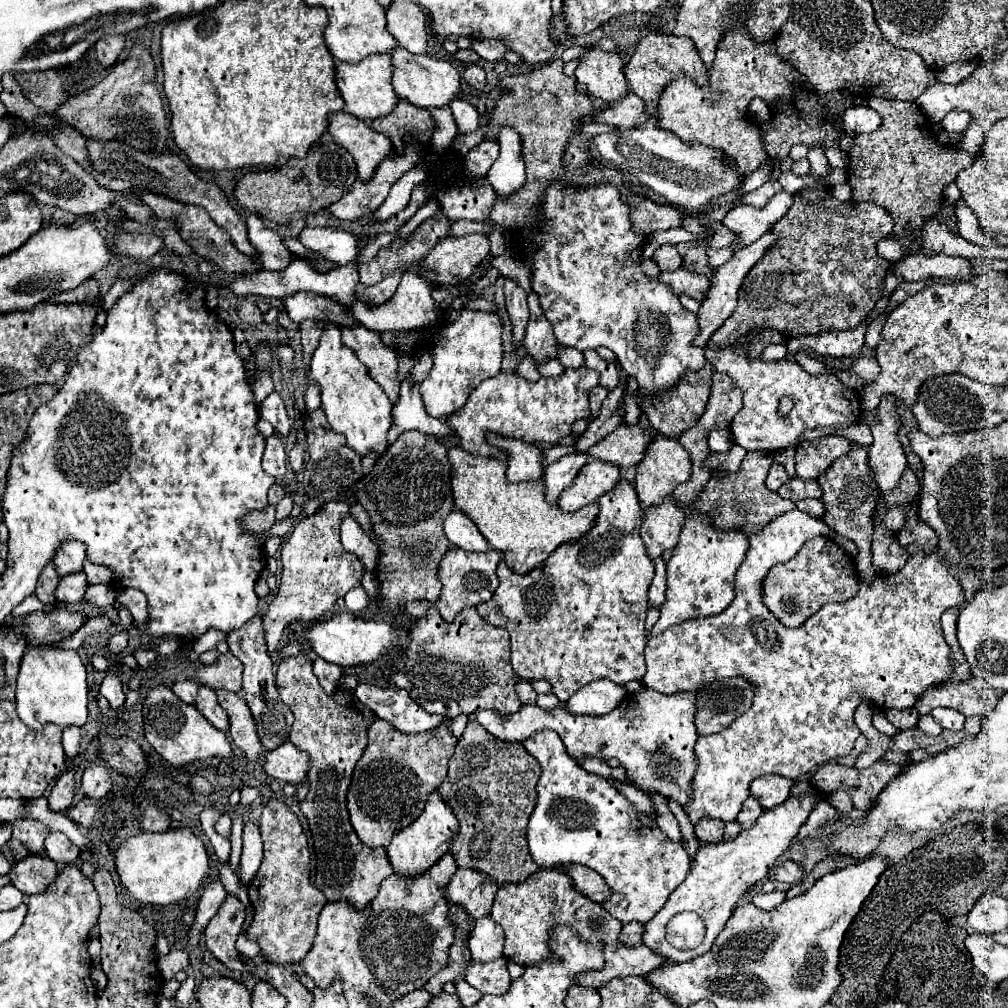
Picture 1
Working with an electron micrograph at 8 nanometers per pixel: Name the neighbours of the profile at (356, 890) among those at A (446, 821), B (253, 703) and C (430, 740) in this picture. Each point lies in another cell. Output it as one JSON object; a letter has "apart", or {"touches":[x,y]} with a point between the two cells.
{"A":{"touches":[389,860]},"B":{"touches":[283,703]},"C":{"touches":[348,789]}}

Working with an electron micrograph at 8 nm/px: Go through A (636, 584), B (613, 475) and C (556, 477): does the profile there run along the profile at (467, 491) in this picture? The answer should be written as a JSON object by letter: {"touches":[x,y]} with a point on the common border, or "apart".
{"A":{"touches":[554,549]},"B":{"touches":[576,509]},"C":{"touches":[544,494]}}

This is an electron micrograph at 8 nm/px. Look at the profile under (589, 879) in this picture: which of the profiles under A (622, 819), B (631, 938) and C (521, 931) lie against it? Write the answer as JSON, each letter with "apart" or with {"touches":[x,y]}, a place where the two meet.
{"A":{"touches":[597,873]},"B":"apart","C":{"touches":[579,890]}}

